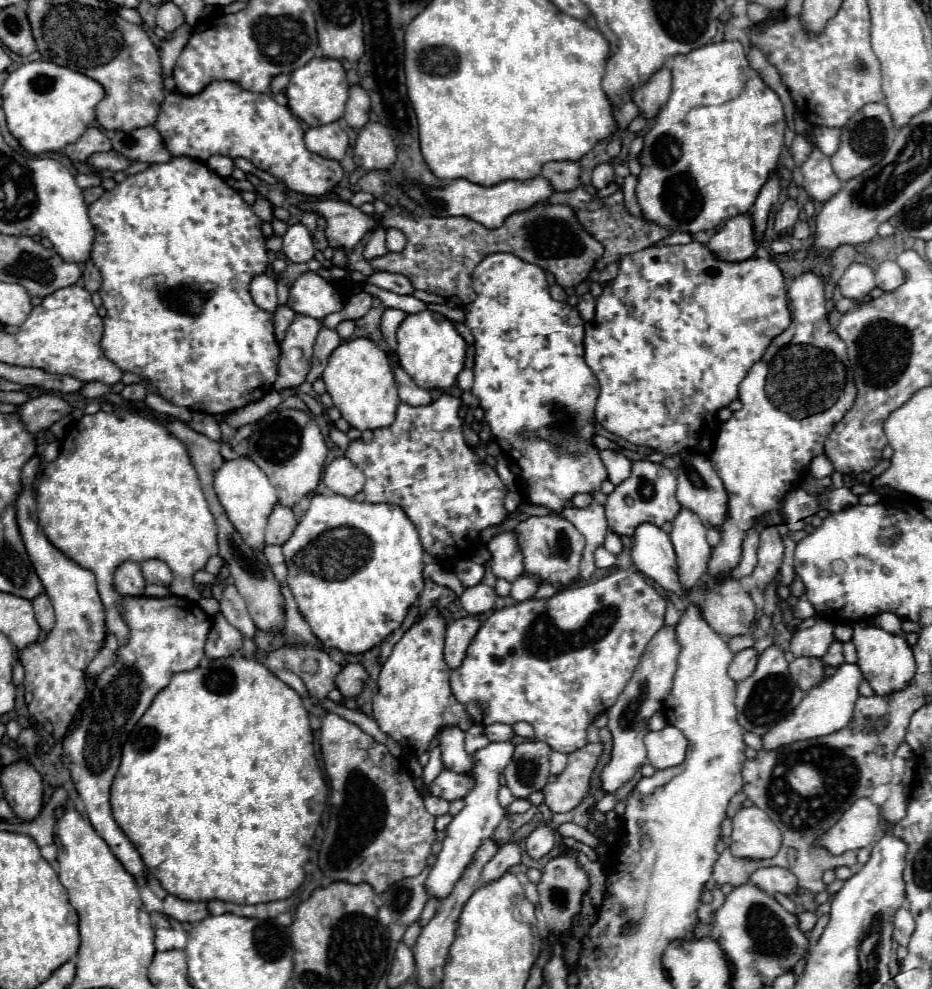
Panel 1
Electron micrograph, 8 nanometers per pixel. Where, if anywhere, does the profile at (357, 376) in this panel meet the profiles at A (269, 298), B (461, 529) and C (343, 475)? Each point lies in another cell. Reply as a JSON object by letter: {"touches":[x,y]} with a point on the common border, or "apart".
{"A":"apart","B":{"touches":[393,420]},"C":"apart"}

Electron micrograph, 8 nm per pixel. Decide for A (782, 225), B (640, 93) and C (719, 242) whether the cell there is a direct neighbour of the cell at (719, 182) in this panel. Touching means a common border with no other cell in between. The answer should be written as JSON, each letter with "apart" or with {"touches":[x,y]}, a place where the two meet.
{"A":"apart","B":{"touches":[670,89]},"C":{"touches":[733,216]}}

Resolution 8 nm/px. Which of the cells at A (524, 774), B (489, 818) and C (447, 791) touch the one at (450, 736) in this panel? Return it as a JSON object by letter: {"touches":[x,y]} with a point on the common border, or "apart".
{"A":"apart","B":{"touches":[472,763]},"C":{"touches":[455,771]}}

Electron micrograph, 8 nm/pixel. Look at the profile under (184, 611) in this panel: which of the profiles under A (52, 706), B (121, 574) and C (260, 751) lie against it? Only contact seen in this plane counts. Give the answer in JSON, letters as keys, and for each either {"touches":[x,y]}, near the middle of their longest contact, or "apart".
{"A":{"touches":[82,705]},"B":{"touches":[133,595]},"C":{"touches":[120,761]}}

